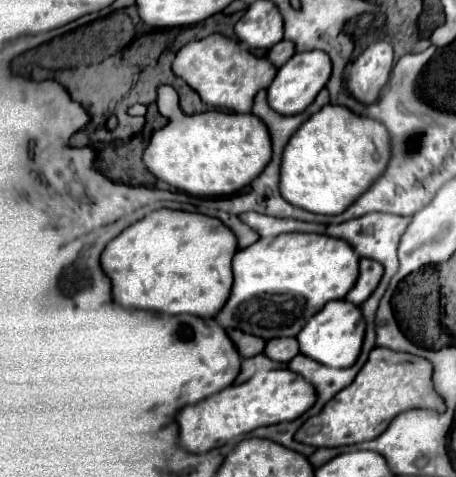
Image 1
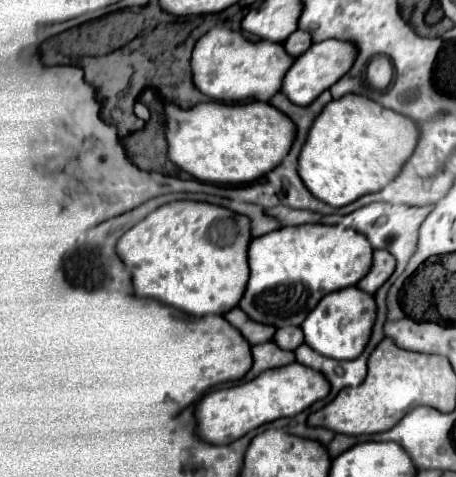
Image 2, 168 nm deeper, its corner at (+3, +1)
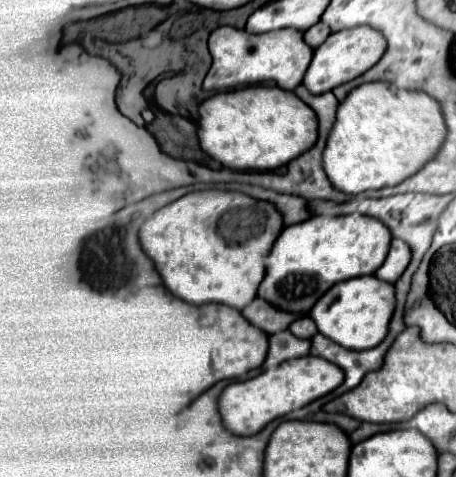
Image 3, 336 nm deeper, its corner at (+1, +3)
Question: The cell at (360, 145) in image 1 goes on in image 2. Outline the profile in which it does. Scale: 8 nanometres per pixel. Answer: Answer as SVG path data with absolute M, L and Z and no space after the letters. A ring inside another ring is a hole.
M347 94L339 100L329 102L325 110L319 114L319 118L313 122L309 138L299 156L299 176L301 180L305 180L309 192L313 192L313 196L319 196L319 200L329 202L335 208L345 206L365 194L385 188L401 172L405 162L415 152L417 138L419 138L417 122L411 120L409 116L383 108L375 100L369 100L365 96Z

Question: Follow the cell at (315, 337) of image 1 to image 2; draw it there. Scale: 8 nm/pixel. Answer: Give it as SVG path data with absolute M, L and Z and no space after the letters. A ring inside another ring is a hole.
M349 286L349 288L323 296L317 308L309 312L301 328L305 332L305 344L309 344L319 354L335 358L335 360L353 360L367 346L375 318L377 318L375 298L357 286Z

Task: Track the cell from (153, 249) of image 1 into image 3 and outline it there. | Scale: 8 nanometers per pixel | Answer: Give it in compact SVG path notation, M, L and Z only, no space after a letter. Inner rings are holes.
M225 190L191 192L149 216L139 230L139 244L143 252L153 260L155 270L159 272L165 288L173 296L189 304L215 302L231 306L235 310L243 310L243 306L247 306L257 296L257 286L264 278L267 264L261 262L259 250L233 250L233 218L243 220L243 216L253 216L253 198L241 192ZM211 224L225 224L225 228L221 226L221 230L217 232L217 228L213 228Z

